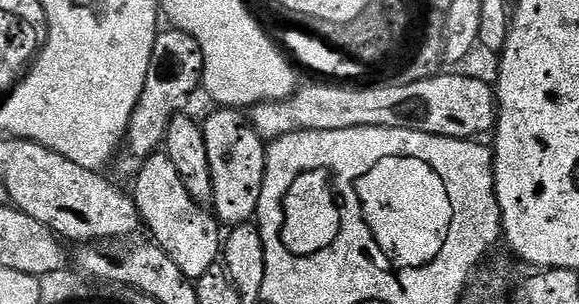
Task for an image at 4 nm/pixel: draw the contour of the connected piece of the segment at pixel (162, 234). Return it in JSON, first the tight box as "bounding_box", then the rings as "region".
{"bounding_box":[132,150,223,282],"region":[[[162,150],[149,156],[134,177],[132,187],[132,197],[141,223],[151,232],[149,235],[153,243],[162,248],[164,254],[176,262],[176,266],[180,266],[180,274],[196,282],[212,271],[219,263],[223,250],[223,233],[218,233],[220,225],[217,219],[203,205],[195,202],[188,190],[184,190],[184,182],[180,182],[180,174],[172,158],[168,158]]]}

